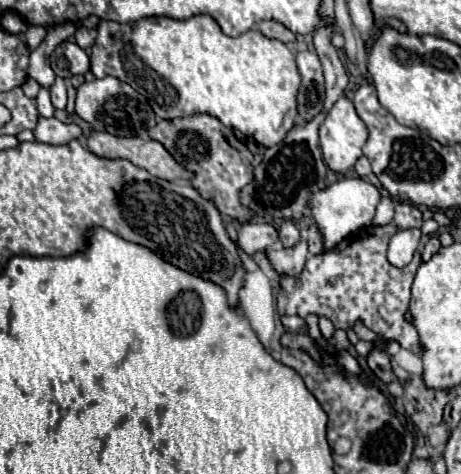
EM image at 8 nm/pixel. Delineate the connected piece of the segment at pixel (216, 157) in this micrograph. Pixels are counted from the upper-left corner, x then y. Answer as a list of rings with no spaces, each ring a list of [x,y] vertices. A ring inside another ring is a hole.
[[[208,114],[160,120],[154,128],[148,130],[148,134],[152,140],[158,140],[178,164],[192,172],[192,188],[196,188],[204,200],[214,202],[220,214],[226,214],[238,222],[246,222],[254,216],[254,212],[240,202],[240,190],[254,178],[254,156],[244,142],[234,140],[232,130],[228,130],[220,120]]]

